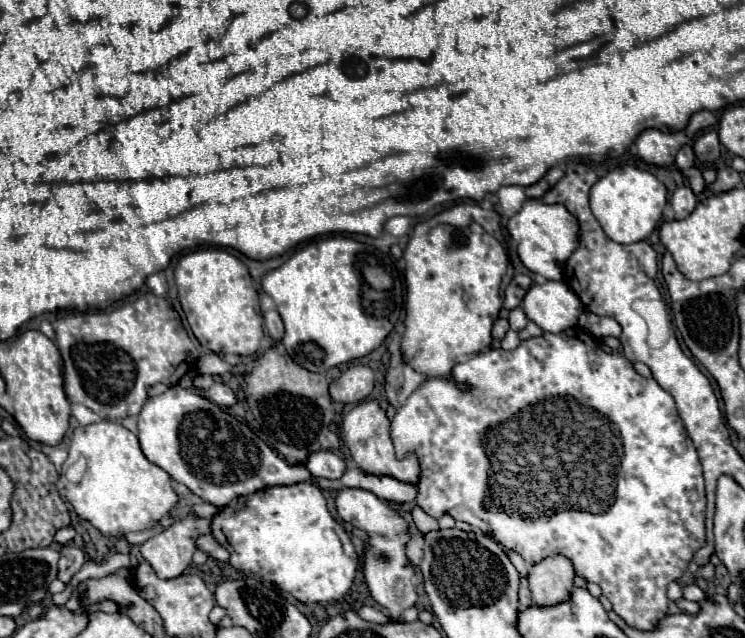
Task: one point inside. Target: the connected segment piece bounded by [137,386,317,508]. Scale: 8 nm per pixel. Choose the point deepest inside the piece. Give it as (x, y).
(217, 457)

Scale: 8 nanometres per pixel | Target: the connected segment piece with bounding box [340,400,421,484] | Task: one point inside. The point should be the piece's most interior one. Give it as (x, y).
(365, 430)

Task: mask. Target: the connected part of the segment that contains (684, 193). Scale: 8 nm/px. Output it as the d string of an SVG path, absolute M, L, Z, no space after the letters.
M689 186L677 188L677 190L673 192L673 196L671 196L671 206L673 206L673 210L675 210L675 218L685 218L685 216L689 216L689 214L693 212L695 204L697 204L697 198L695 198L695 194L691 192Z

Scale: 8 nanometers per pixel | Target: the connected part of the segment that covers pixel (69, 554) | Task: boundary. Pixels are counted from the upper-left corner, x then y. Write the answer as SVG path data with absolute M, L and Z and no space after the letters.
M69 544L63 546L61 548L61 560L59 560L59 580L63 580L67 584L71 580L71 576L81 570L83 564L85 564L83 550L69 546Z

